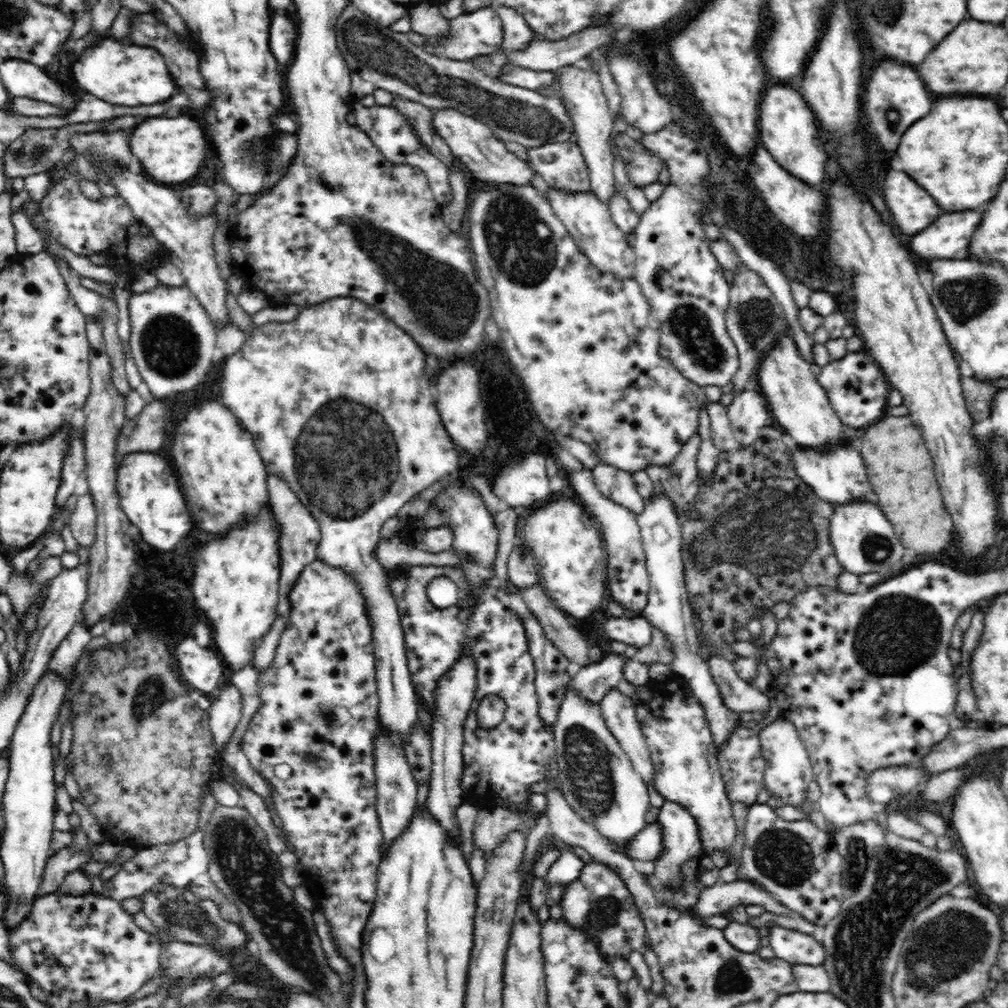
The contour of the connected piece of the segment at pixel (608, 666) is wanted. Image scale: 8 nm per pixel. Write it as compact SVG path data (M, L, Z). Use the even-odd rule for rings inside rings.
M611 652L602 660L582 667L571 683L586 699L600 702L608 691L624 679L621 668L625 662L624 656Z

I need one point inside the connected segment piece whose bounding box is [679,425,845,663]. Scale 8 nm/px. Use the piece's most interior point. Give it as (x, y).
(757, 536)

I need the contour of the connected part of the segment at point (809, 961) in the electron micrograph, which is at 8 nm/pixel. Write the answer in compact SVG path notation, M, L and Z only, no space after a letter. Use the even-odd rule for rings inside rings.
M781 925L768 928L768 939L773 954L791 964L820 966L824 962L825 949L820 942L802 932L786 929Z

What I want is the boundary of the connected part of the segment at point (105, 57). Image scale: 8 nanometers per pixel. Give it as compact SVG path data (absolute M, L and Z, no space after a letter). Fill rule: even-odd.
M111 37L100 40L96 46L86 47L82 54L82 58L73 62L75 79L80 88L104 99L104 102L122 106L150 106L168 100L176 92L176 84L164 64L164 57L155 48L122 46L122 40Z

